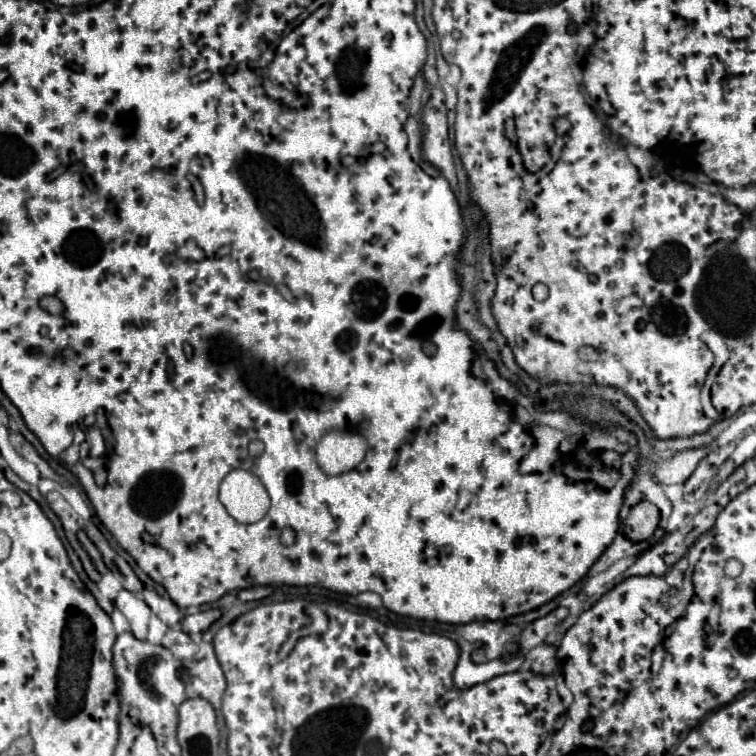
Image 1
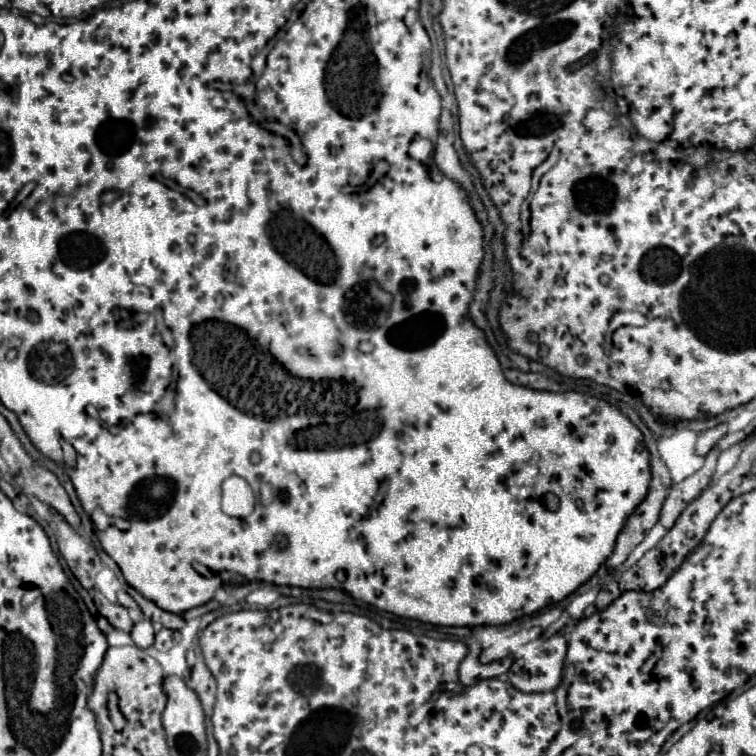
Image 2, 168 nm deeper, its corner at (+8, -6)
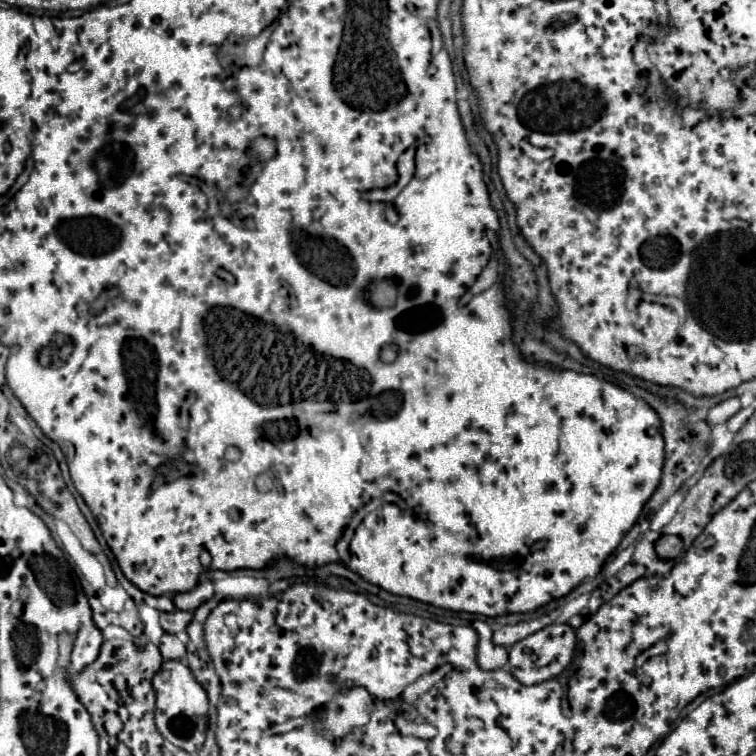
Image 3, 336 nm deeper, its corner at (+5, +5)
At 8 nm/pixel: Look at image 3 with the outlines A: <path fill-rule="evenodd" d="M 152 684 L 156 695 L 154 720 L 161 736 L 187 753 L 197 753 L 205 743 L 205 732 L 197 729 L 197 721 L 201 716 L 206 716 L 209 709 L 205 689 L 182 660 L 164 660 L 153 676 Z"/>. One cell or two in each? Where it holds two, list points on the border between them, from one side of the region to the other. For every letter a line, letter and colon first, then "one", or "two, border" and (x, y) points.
A: one

